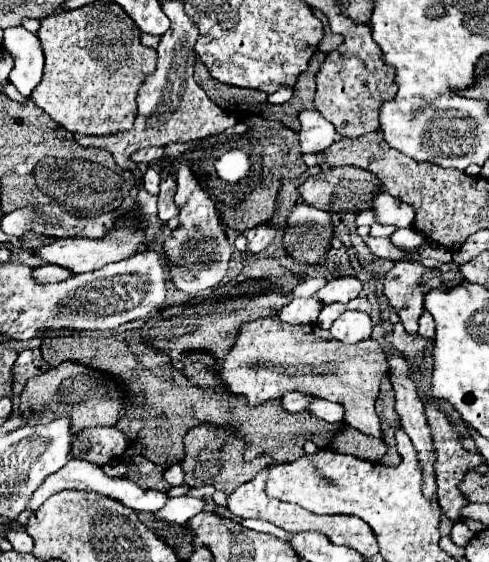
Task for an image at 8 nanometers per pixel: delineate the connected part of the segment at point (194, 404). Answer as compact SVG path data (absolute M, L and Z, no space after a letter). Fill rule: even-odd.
M126 330L126 332L110 336L110 338L82 338L80 334L60 336L60 338L48 338L46 336L46 338L42 338L40 350L42 350L44 360L48 360L52 366L58 366L64 360L78 360L80 364L88 364L96 370L114 374L122 382L128 382L128 392L132 392L132 402L128 402L128 410L124 410L124 418L120 418L116 428L124 430L130 440L142 442L144 450L146 450L146 458L152 460L154 464L164 466L164 468L178 464L184 458L184 436L190 428L194 428L202 422L212 422L216 426L232 426L234 432L238 432L242 438L246 438L246 442L252 442L248 446L248 452L244 452L244 460L252 460L260 454L270 454L274 458L274 464L290 462L290 460L304 456L302 446L308 438L314 440L318 446L330 446L334 442L336 434L340 434L340 430L346 428L344 422L330 424L330 422L326 422L326 420L322 420L310 412L288 412L280 400L268 400L268 402L258 404L258 406L248 406L244 396L240 396L240 398L236 398L236 402L232 402L230 396L224 396L224 394L200 392L200 388L196 388L192 382L188 382L184 378L184 374L178 368L174 368L170 356L166 352L152 348L142 340L140 330Z

